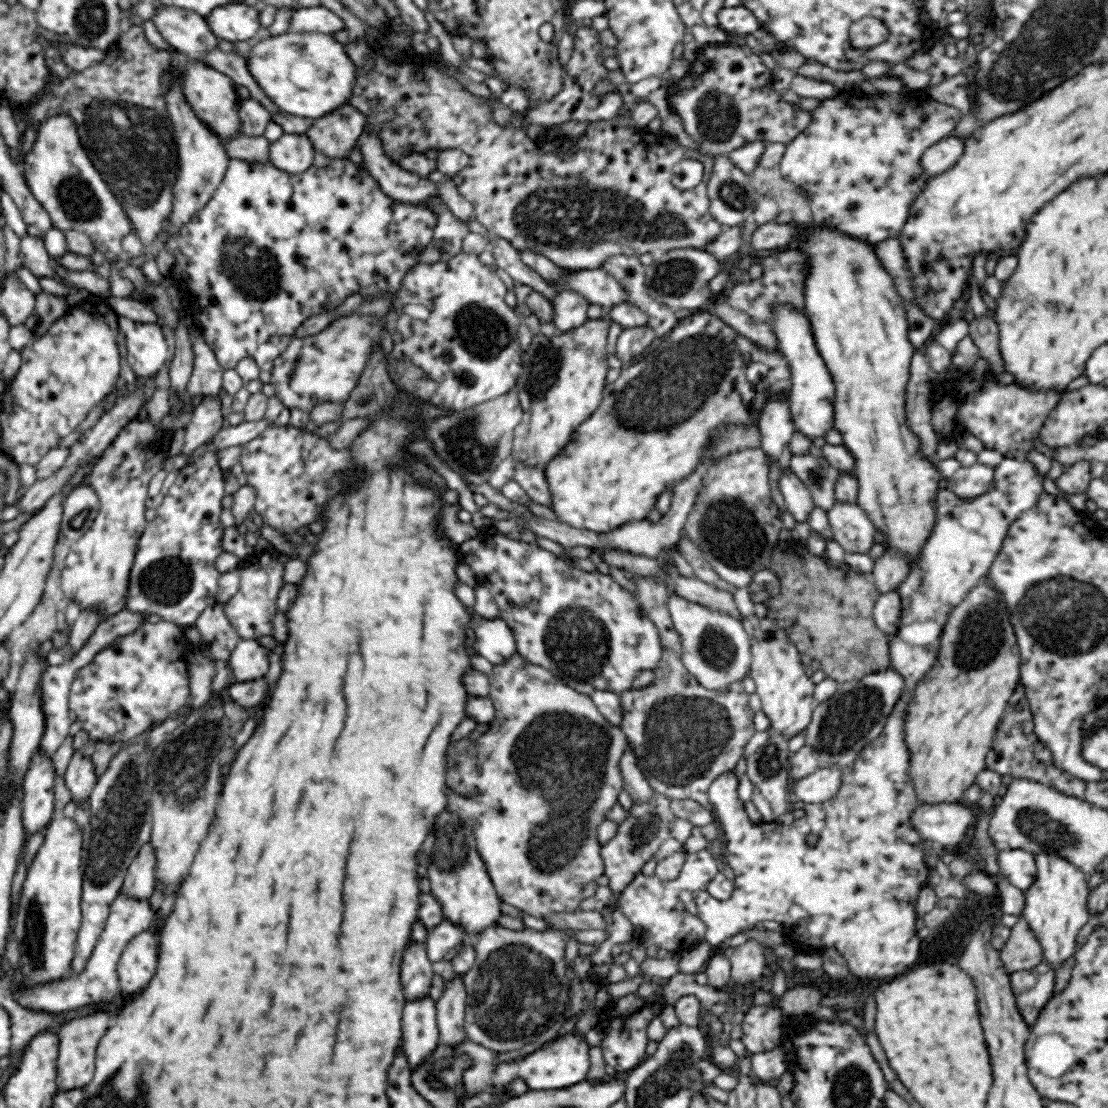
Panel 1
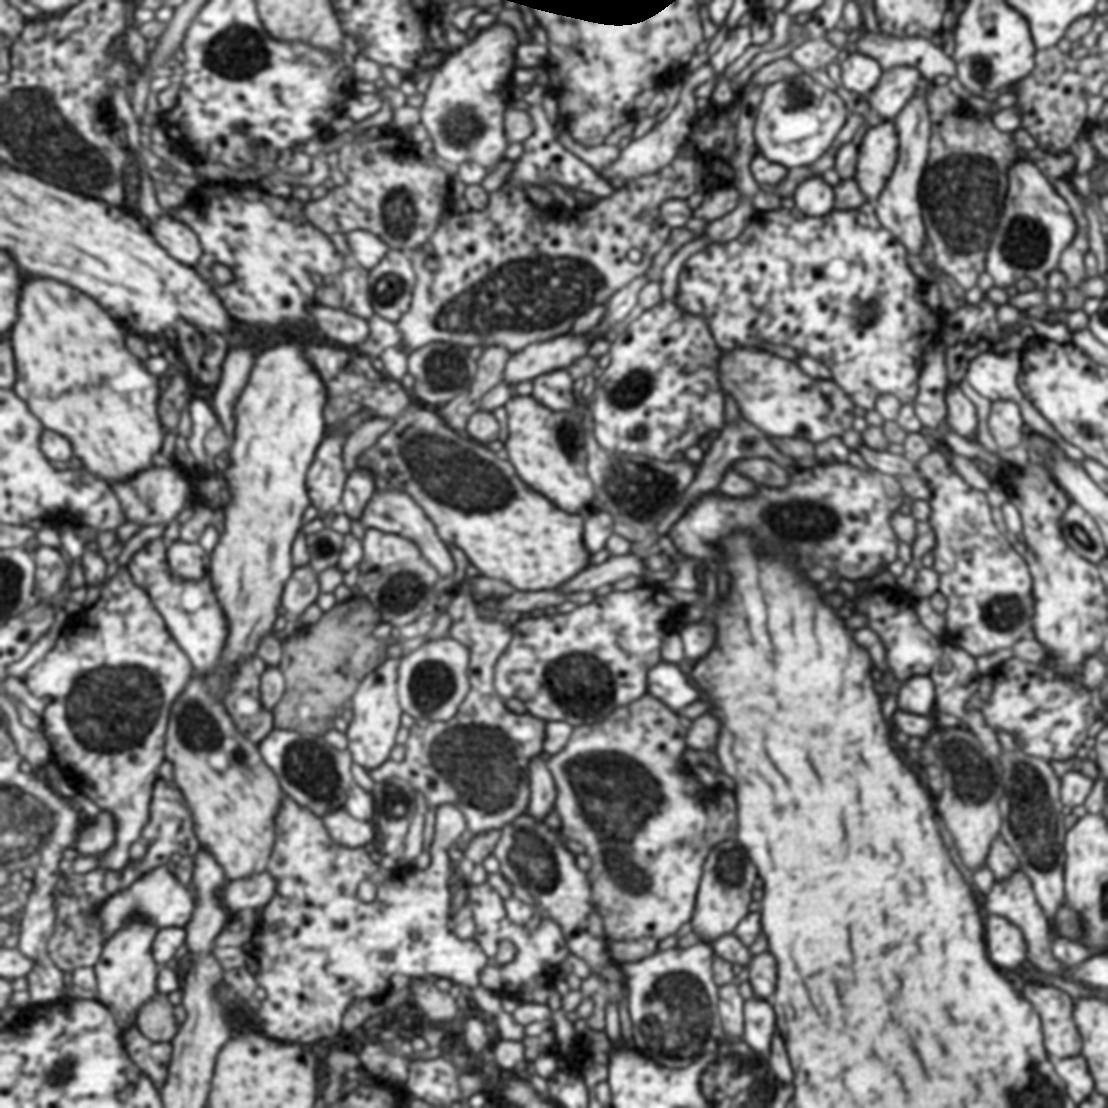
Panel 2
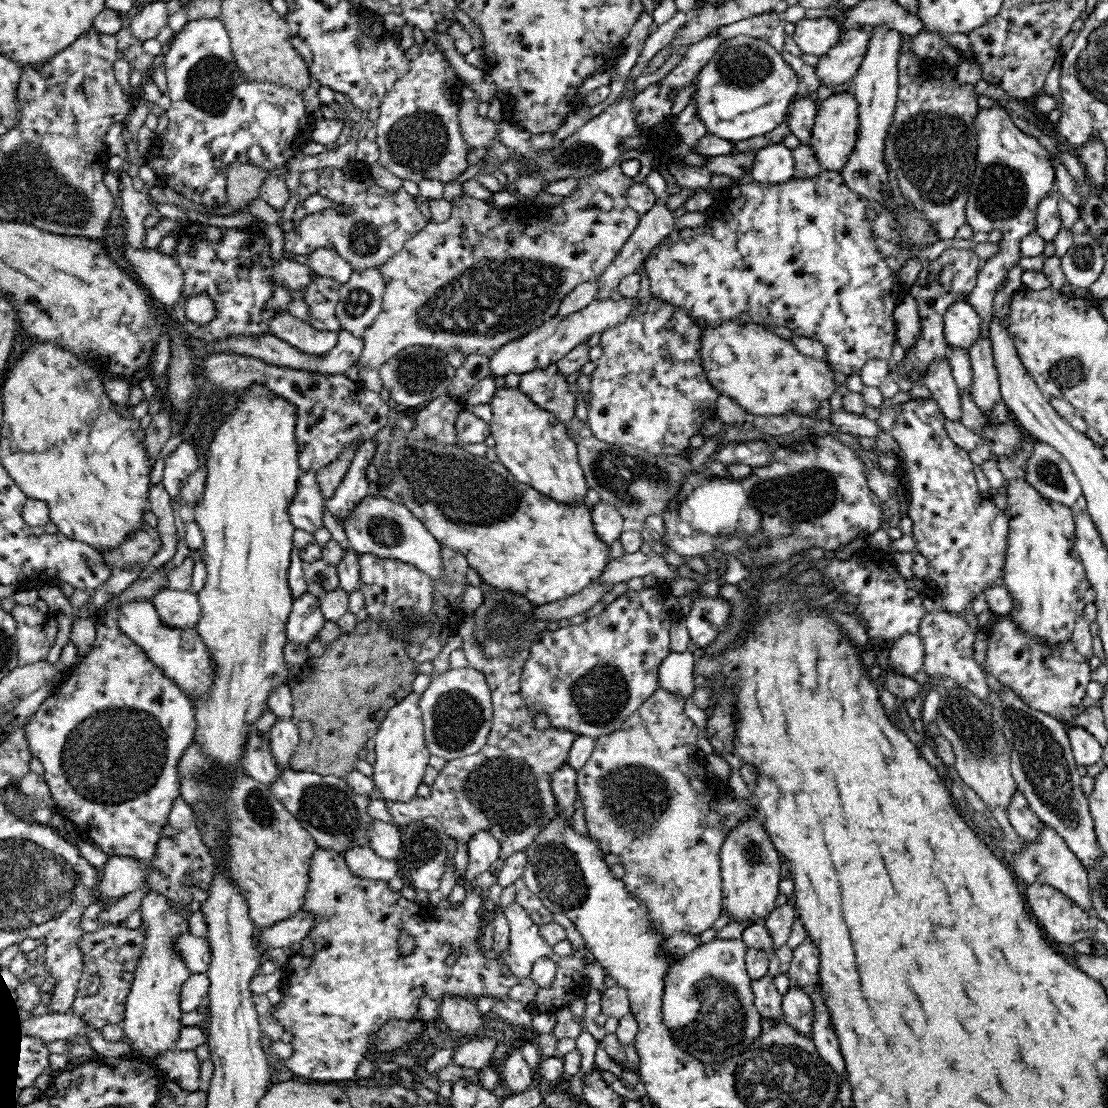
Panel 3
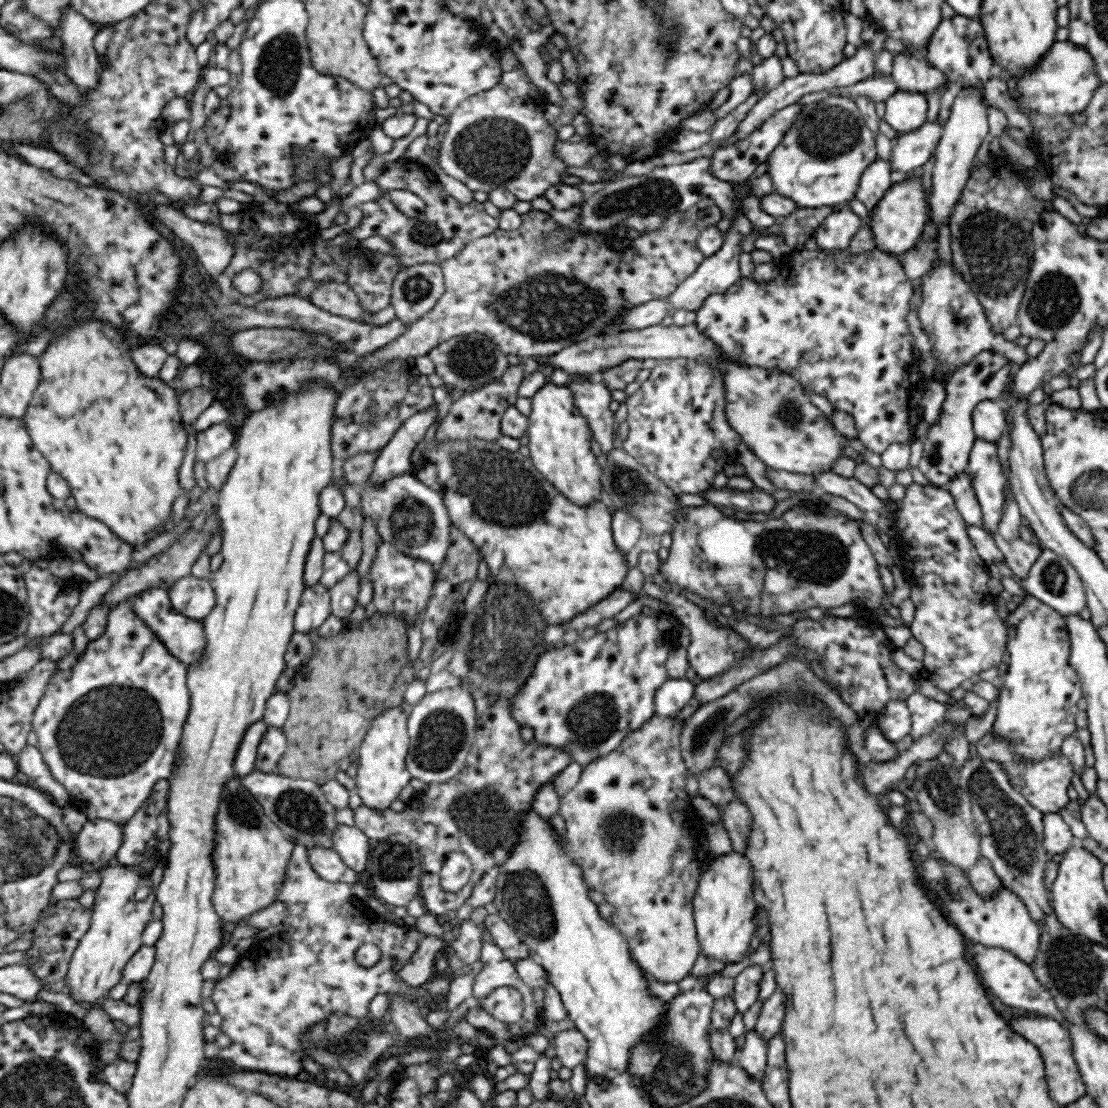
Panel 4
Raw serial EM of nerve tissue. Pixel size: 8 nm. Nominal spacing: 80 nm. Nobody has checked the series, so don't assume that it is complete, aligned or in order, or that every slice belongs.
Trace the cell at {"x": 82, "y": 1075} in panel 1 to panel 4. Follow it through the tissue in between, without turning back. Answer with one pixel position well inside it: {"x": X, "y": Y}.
{"x": 1063, "y": 1079}

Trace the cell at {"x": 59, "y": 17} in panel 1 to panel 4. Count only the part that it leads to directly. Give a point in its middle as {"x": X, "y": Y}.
{"x": 1063, "y": 83}

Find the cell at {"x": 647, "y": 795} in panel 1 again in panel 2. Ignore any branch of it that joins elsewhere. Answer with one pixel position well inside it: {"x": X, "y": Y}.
{"x": 543, "y": 785}

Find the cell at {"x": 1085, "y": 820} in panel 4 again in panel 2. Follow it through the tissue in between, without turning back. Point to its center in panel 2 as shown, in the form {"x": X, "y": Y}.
{"x": 1107, "y": 757}

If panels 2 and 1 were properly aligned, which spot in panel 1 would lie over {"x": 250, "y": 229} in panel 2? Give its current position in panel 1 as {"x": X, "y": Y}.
{"x": 874, "y": 136}

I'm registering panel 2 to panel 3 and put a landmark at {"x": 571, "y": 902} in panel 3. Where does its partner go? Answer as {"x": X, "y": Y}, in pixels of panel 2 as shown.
{"x": 541, "y": 886}

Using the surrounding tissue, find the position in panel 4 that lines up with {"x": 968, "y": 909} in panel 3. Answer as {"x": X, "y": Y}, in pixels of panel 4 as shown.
{"x": 926, "y": 972}

